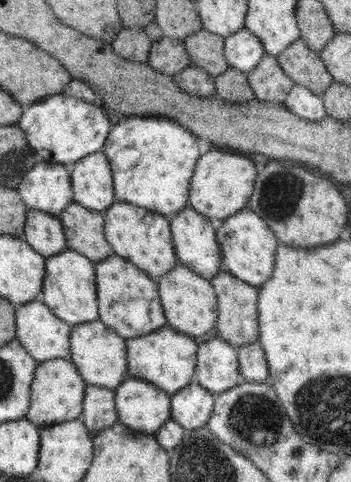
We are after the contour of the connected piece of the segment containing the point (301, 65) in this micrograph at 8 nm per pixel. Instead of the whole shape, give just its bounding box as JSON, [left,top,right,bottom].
[278,38,333,96]

